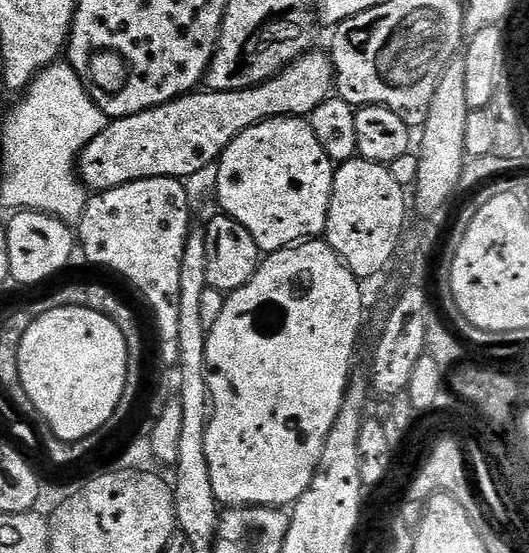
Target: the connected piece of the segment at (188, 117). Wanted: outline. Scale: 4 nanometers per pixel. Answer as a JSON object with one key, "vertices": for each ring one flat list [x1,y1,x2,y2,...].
{"vertices":[[319,48,296,58,282,72,254,88,242,88,238,92,218,92,205,89,204,94,193,92,182,97,138,112,134,116,113,118,90,144,81,152,78,159,78,177,92,192,113,190,122,184,130,184,143,178,179,178,193,176,205,166,215,163,224,149,246,128,271,118,304,118,318,108,327,98,333,97,336,69,332,67,331,57]]}

